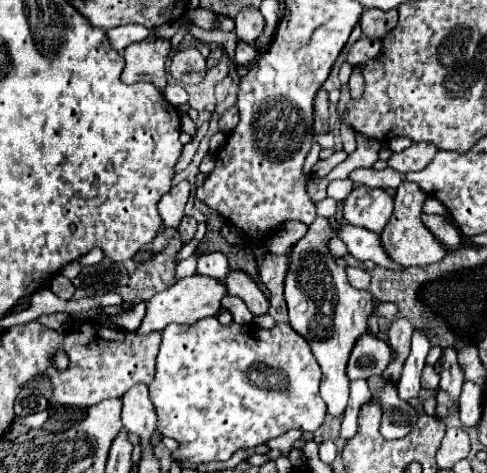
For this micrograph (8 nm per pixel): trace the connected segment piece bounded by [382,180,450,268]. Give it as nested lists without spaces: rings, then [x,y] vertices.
[[[402,180],[400,186],[396,188],[396,196],[394,196],[394,214],[390,218],[390,222],[386,224],[384,232],[382,232],[382,244],[388,252],[388,256],[410,268],[410,266],[428,266],[428,264],[434,264],[434,262],[440,262],[450,250],[438,240],[432,236],[432,232],[422,224],[420,220],[420,214],[422,214],[422,204],[426,200],[426,194],[414,184],[414,182],[408,182],[408,180]]]

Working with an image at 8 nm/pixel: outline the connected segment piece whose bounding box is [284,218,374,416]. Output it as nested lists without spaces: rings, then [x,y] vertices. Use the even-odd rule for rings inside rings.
[[[316,218],[308,232],[290,248],[290,266],[284,278],[284,298],[290,326],[306,338],[322,368],[320,396],[328,406],[328,414],[342,416],[350,394],[346,362],[356,340],[364,334],[364,330],[368,330],[374,300],[368,290],[356,290],[348,284],[344,258],[334,258],[330,252],[332,238],[336,238],[336,226],[328,218]]]

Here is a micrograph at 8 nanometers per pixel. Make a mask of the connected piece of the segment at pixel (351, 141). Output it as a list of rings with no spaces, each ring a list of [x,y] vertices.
[[[343,124],[340,130],[340,137],[343,144],[343,150],[346,153],[351,154],[356,150],[357,142],[353,129]]]

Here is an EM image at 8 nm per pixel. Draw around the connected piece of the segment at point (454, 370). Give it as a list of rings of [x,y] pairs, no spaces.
[[[446,348],[444,350],[444,370],[440,372],[440,388],[452,398],[452,402],[458,402],[462,384],[464,384],[464,372],[458,366],[456,350]]]

